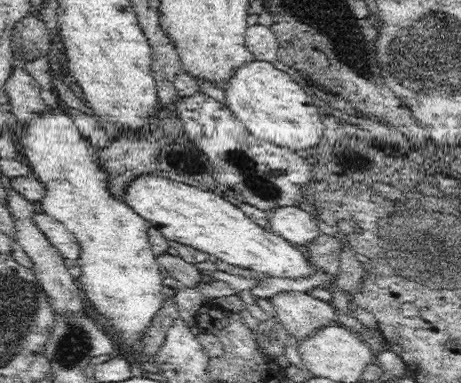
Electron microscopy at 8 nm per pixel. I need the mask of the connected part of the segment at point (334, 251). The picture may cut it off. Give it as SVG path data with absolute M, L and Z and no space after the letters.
M320 232L317 239L307 243L306 248L317 268L320 267L336 277L340 267L341 246L335 235L329 236Z

